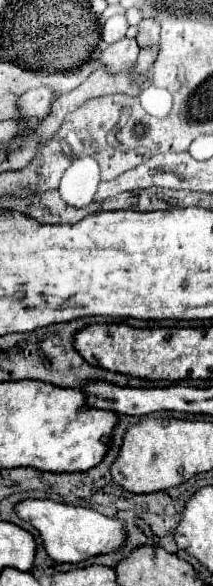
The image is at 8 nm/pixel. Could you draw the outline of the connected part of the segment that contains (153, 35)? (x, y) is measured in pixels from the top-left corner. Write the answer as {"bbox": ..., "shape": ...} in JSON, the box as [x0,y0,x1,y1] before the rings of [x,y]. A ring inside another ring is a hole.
{"bbox":[137,17,159,47],"shape":[[[153,17],[151,19],[143,19],[139,23],[139,33],[137,33],[137,41],[141,47],[147,47],[147,45],[155,45],[159,43],[159,21],[155,21]]]}

